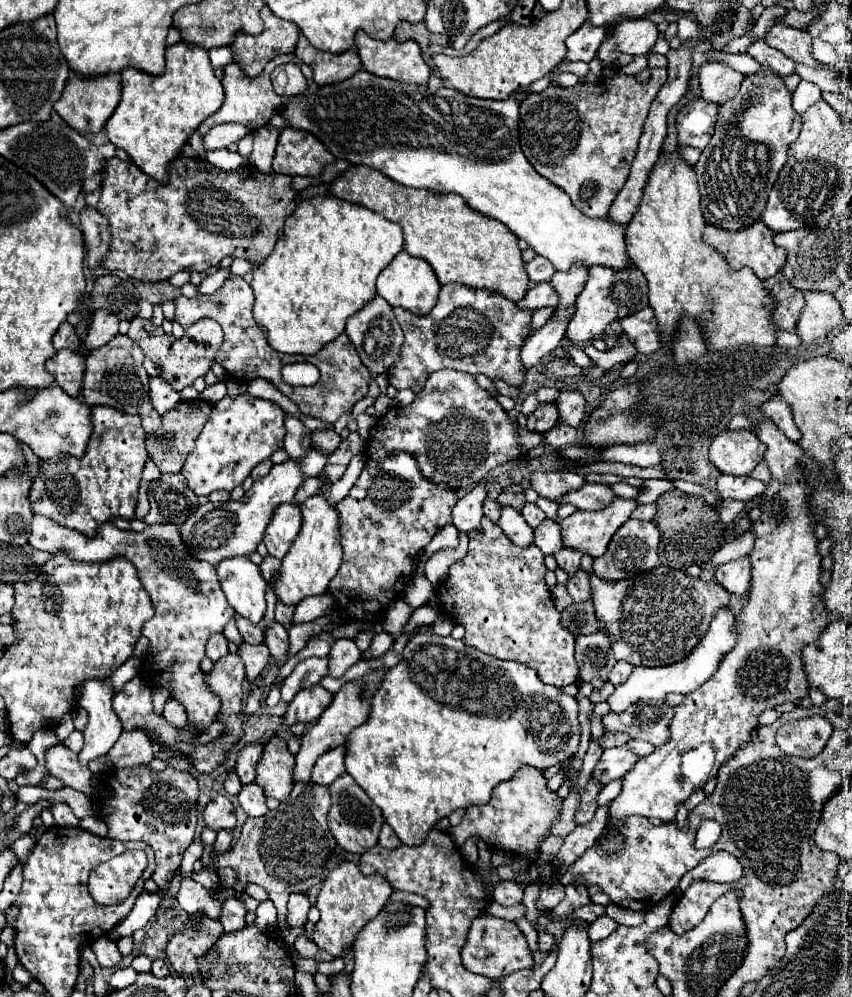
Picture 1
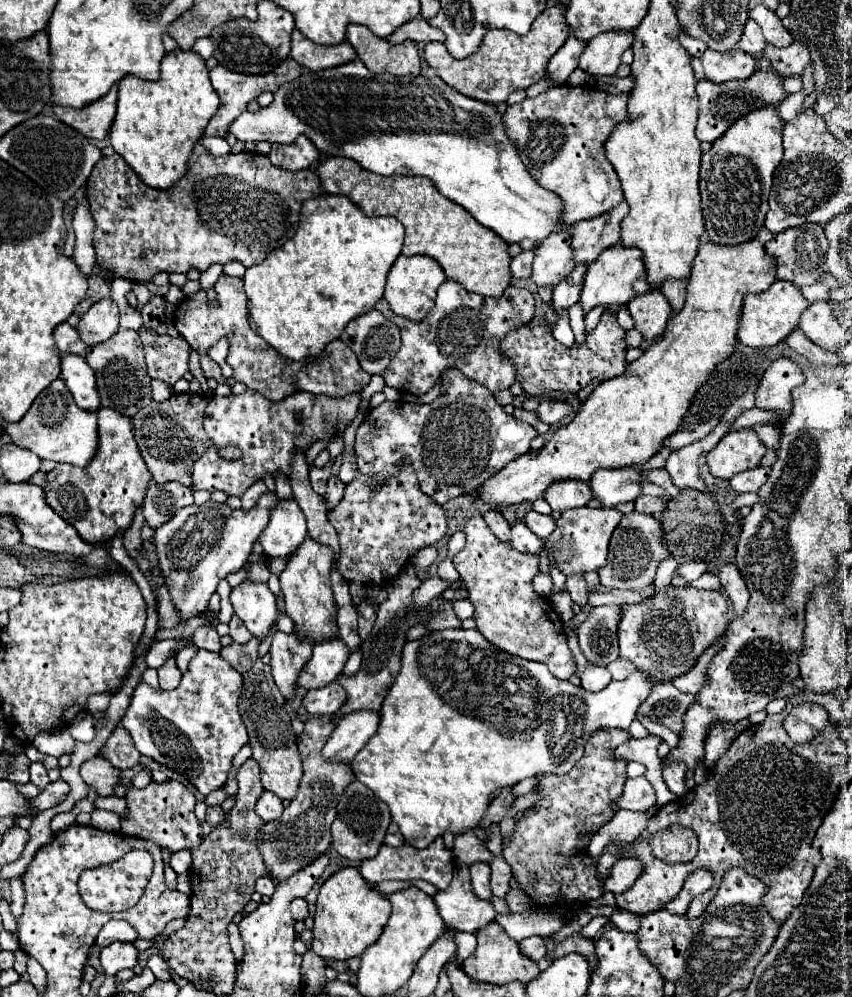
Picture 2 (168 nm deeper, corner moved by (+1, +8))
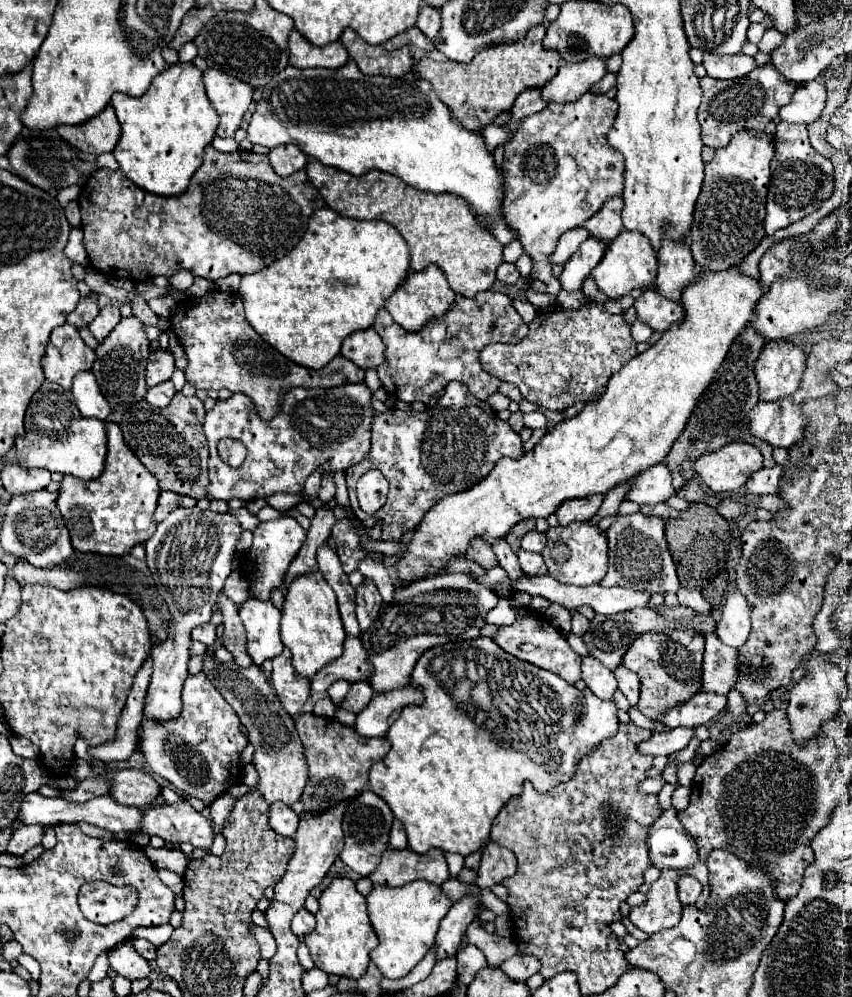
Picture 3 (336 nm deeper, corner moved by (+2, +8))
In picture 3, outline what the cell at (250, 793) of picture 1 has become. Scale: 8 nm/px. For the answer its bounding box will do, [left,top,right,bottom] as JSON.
[268,801,300,837]

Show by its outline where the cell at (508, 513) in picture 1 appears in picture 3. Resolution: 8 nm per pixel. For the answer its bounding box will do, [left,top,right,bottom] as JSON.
[516,547,546,575]

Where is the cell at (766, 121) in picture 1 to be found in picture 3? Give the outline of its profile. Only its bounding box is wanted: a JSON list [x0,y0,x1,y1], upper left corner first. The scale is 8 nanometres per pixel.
[690,129,774,271]

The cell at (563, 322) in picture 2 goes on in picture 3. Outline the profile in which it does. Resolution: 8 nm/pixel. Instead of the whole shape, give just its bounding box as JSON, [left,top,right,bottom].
[502,91,624,299]

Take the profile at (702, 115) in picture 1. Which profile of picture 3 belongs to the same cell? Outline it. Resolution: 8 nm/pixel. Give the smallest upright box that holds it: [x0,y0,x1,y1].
[698,65,796,149]

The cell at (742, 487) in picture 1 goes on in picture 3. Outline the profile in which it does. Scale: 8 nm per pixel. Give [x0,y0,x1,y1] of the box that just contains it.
[744,465,782,495]

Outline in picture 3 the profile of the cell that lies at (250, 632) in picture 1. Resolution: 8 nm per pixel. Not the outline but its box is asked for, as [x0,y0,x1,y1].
[222,599,254,667]

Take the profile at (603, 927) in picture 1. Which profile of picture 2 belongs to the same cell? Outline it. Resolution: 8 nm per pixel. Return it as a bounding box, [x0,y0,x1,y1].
[611,911,639,933]

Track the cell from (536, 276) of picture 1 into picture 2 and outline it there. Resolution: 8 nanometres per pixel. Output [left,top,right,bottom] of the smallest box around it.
[511,249,535,279]

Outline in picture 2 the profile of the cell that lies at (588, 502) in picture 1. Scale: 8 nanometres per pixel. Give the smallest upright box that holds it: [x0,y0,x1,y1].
[589,467,647,507]

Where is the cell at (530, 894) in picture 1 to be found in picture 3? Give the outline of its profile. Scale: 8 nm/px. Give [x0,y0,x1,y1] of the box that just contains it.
[500,953,540,981]

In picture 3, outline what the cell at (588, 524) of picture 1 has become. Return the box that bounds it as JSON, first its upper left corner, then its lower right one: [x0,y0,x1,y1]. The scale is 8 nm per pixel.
[542,521,608,587]

